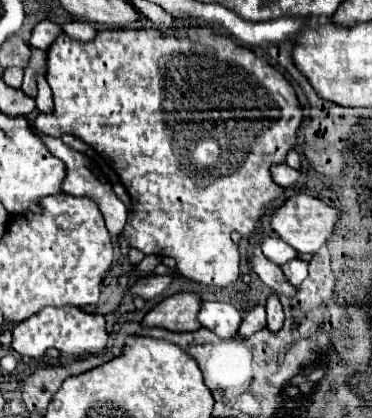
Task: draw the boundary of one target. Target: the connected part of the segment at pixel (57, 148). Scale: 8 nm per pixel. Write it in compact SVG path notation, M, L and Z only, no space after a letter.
M41 136L41 140L47 144L47 148L49 148L49 152L51 152L53 156L57 156L59 160L65 162L67 178L65 178L65 182L63 182L63 192L65 192L65 194L71 194L71 196L77 196L77 198L89 198L89 200L93 200L93 202L99 206L99 210L101 210L101 214L103 214L103 218L105 218L105 224L107 224L109 234L115 238L115 236L123 230L123 226L125 226L125 222L127 222L127 208L125 208L125 204L115 196L115 192L113 192L113 188L111 188L111 182L103 176L99 164L97 164L95 160L91 160L89 156L85 156L85 154L81 154L81 152L69 148L69 146L65 146L65 144L61 142L61 138Z

